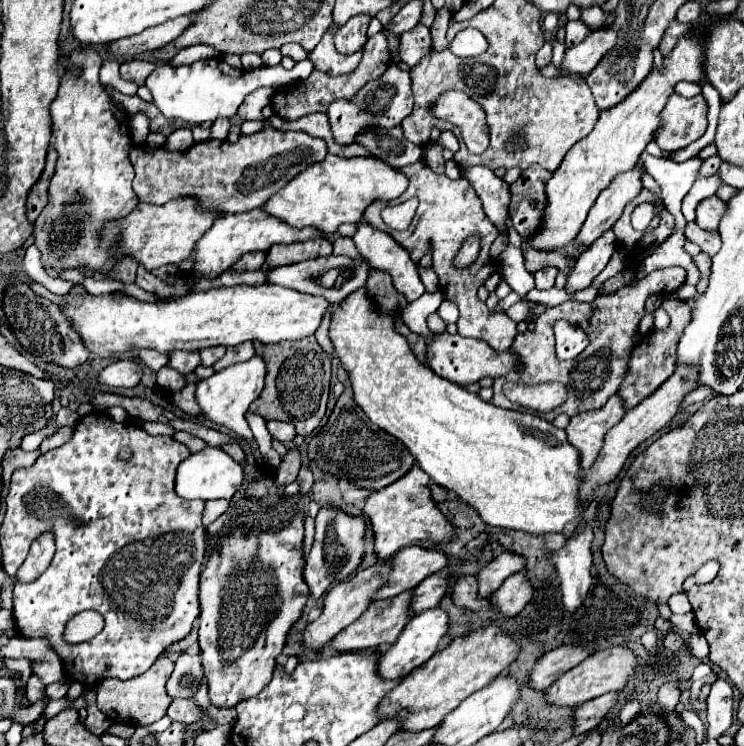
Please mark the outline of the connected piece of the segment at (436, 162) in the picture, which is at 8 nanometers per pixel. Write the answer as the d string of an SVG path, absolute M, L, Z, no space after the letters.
M429 141L425 145L425 163L435 171L435 173L443 173L443 155L441 155L441 145L435 145L433 141Z

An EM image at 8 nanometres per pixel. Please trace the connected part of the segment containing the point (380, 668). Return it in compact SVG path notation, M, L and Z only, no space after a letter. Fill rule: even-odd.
M433 607L433 609L427 609L415 617L409 619L409 623L405 625L403 633L399 635L399 639L389 645L381 655L379 655L379 661L377 661L377 673L383 677L383 679L403 679L405 675L409 675L413 669L421 667L427 659L431 659L435 653L437 653L437 647L439 647L439 641L443 639L443 635L447 633L447 627L449 627L449 619L447 619L447 613L439 607Z

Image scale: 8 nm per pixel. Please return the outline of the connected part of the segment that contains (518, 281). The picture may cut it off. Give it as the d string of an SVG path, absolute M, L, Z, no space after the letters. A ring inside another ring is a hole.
M507 245L507 249L501 253L499 261L499 273L501 277L511 285L511 289L523 299L529 303L527 299L527 293L535 287L533 283L533 275L525 269L523 265L523 255L521 255L521 249L513 247L513 245Z

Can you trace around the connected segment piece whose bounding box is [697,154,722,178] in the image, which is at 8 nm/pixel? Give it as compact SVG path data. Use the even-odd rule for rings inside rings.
M718 154L704 160L697 178L712 176L719 169L721 161Z

